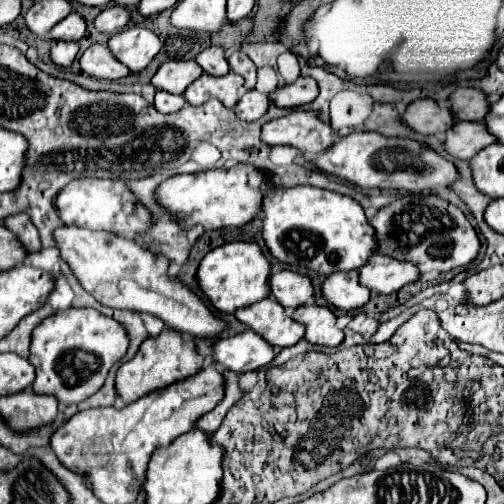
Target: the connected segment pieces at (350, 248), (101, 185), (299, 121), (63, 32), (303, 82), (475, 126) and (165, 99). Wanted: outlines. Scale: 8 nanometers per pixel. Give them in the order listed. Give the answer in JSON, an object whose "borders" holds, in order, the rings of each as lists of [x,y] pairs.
{"borders":[[[[316,186],[270,188],[262,198],[262,238],[270,254],[290,268],[306,268],[318,274],[358,270],[376,252],[372,226],[362,206],[350,196],[340,196]]],[[[80,178],[70,182],[56,194],[54,200],[58,218],[66,226],[80,226],[88,230],[108,230],[120,236],[134,236],[152,226],[150,212],[134,198],[130,188],[116,180],[100,180],[100,178]]],[[[292,110],[288,116],[270,120],[262,126],[260,140],[268,146],[292,146],[302,154],[324,152],[332,144],[334,130],[316,112]]],[[[76,12],[68,14],[64,20],[60,20],[48,34],[46,40],[64,40],[64,42],[78,42],[86,34],[84,18]]],[[[300,76],[296,82],[292,84],[284,84],[278,86],[272,94],[270,100],[278,106],[278,108],[300,108],[308,102],[312,102],[316,98],[316,80],[308,78],[308,76]]],[[[460,122],[454,124],[444,138],[444,150],[458,160],[470,160],[480,148],[494,144],[492,136],[482,122]]],[[[156,92],[156,98],[154,98],[154,108],[160,112],[160,114],[172,114],[172,112],[178,112],[186,106],[186,100],[182,96],[176,96],[176,94],[168,94],[168,92]]]]}

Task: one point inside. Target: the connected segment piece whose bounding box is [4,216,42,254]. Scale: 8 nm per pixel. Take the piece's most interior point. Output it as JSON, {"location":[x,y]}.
{"location":[24,229]}

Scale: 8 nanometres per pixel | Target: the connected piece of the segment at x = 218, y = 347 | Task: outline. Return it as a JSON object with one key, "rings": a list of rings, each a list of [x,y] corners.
{"rings":[[[248,330],[212,344],[212,360],[236,374],[268,366],[276,352],[278,350],[274,350],[270,344],[264,344],[260,336]]]}

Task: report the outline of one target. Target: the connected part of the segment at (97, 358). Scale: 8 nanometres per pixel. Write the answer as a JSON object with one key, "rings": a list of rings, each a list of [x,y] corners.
{"rings":[[[68,308],[54,312],[32,332],[28,356],[30,364],[36,368],[32,390],[36,394],[54,396],[62,406],[80,404],[104,384],[108,370],[122,360],[126,348],[128,336],[124,336],[124,328],[116,320],[92,308]]]}

